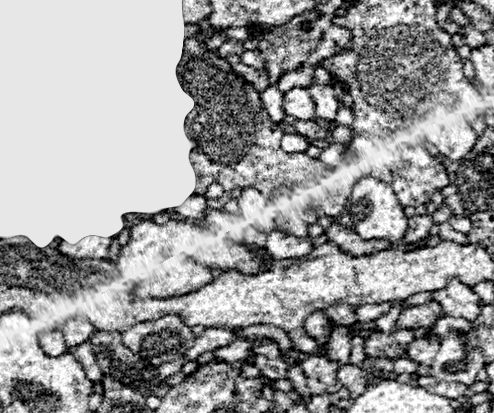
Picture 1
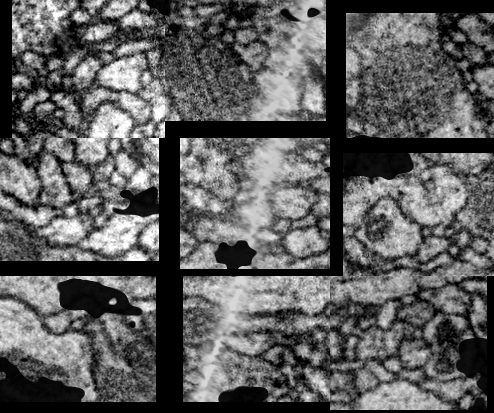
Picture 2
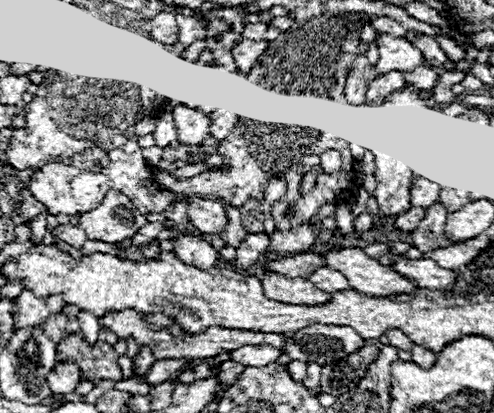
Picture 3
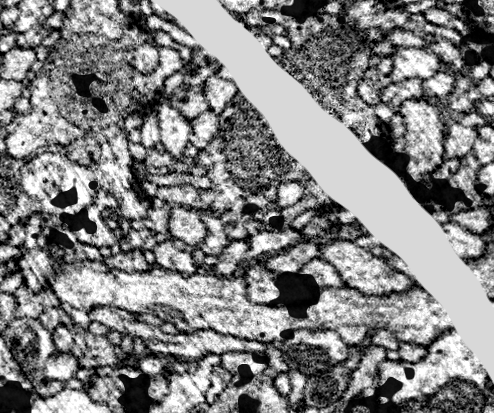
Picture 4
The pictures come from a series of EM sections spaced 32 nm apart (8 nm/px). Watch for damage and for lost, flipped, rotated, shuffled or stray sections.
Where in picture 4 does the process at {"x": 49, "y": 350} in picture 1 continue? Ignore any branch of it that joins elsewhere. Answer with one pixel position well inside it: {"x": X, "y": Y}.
{"x": 411, "y": 353}

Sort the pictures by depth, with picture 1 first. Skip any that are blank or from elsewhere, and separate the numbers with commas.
1, 2, 3, 4

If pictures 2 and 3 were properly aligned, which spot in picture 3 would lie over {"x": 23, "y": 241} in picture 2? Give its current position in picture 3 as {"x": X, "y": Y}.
{"x": 461, "y": 281}

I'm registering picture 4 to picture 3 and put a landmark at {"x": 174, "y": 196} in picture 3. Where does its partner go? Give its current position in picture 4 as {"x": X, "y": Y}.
{"x": 155, "y": 204}

